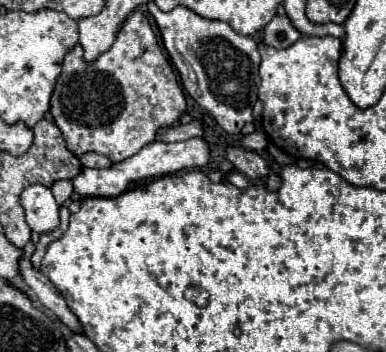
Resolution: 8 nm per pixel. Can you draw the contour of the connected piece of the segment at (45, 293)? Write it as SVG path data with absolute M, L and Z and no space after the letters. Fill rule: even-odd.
M28 242L24 258L20 260L20 276L34 290L36 298L40 300L40 304L48 312L52 312L64 326L68 326L70 332L76 332L76 334L84 332L82 324L78 322L78 318L74 316L74 312L68 308L66 300L60 296L60 292L54 288L54 284L40 270L32 268L32 264L30 264L30 254L32 252L34 252L34 242Z

